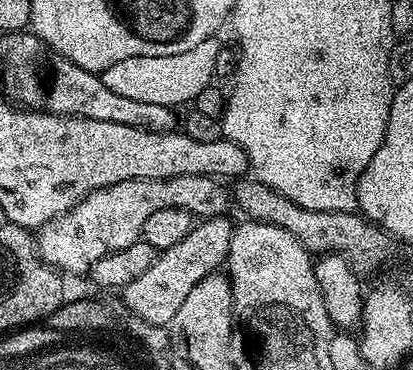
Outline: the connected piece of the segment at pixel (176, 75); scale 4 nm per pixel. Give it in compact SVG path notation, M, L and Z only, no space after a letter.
M218 35L205 38L190 50L182 54L161 54L160 56L142 56L125 58L122 62L113 62L102 72L105 86L125 98L134 98L137 102L154 102L156 106L169 106L178 109L179 104L188 104L196 100L199 94L213 84L216 79L215 67L217 54L225 47Z

